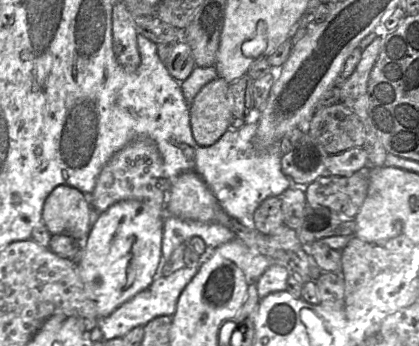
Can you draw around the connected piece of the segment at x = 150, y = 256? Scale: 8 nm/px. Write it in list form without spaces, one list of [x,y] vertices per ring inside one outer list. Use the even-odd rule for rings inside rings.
[[[125,200],[112,205],[105,212],[95,215],[91,231],[83,245],[83,258],[79,263],[79,275],[85,290],[95,304],[100,320],[106,320],[139,294],[147,291],[161,276],[163,211],[153,210],[137,200]]]

